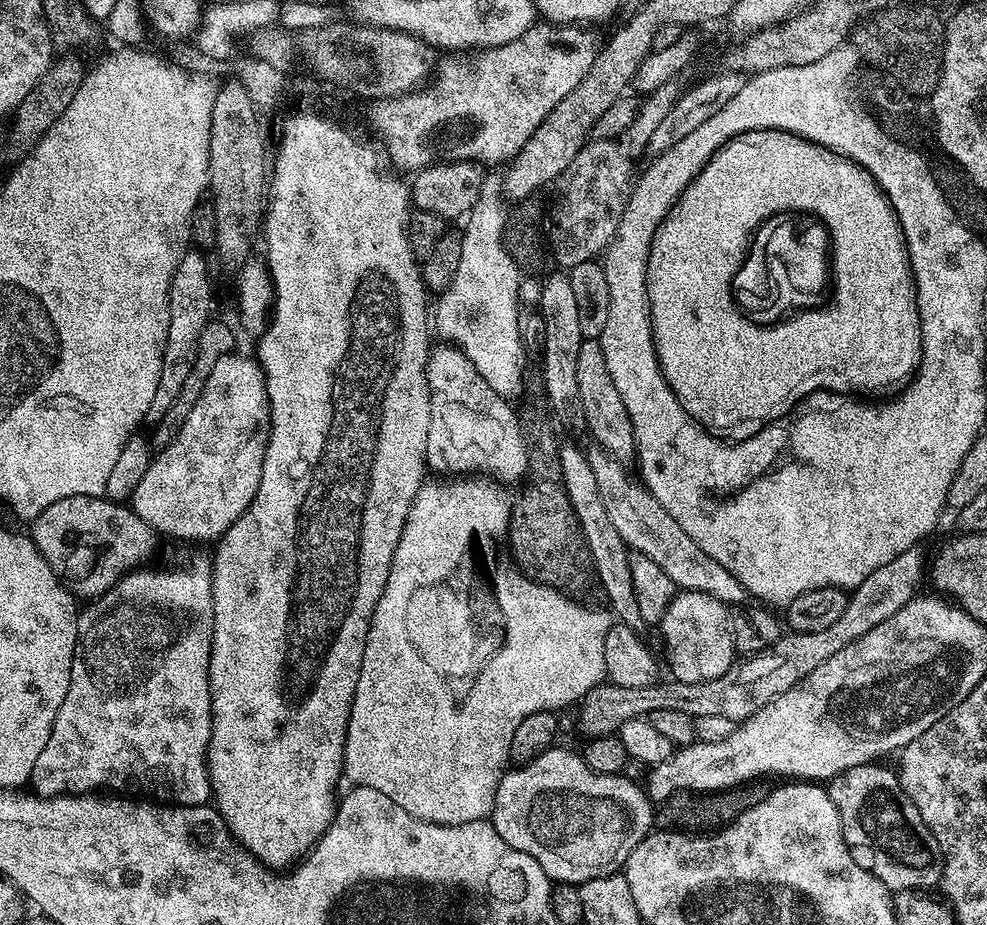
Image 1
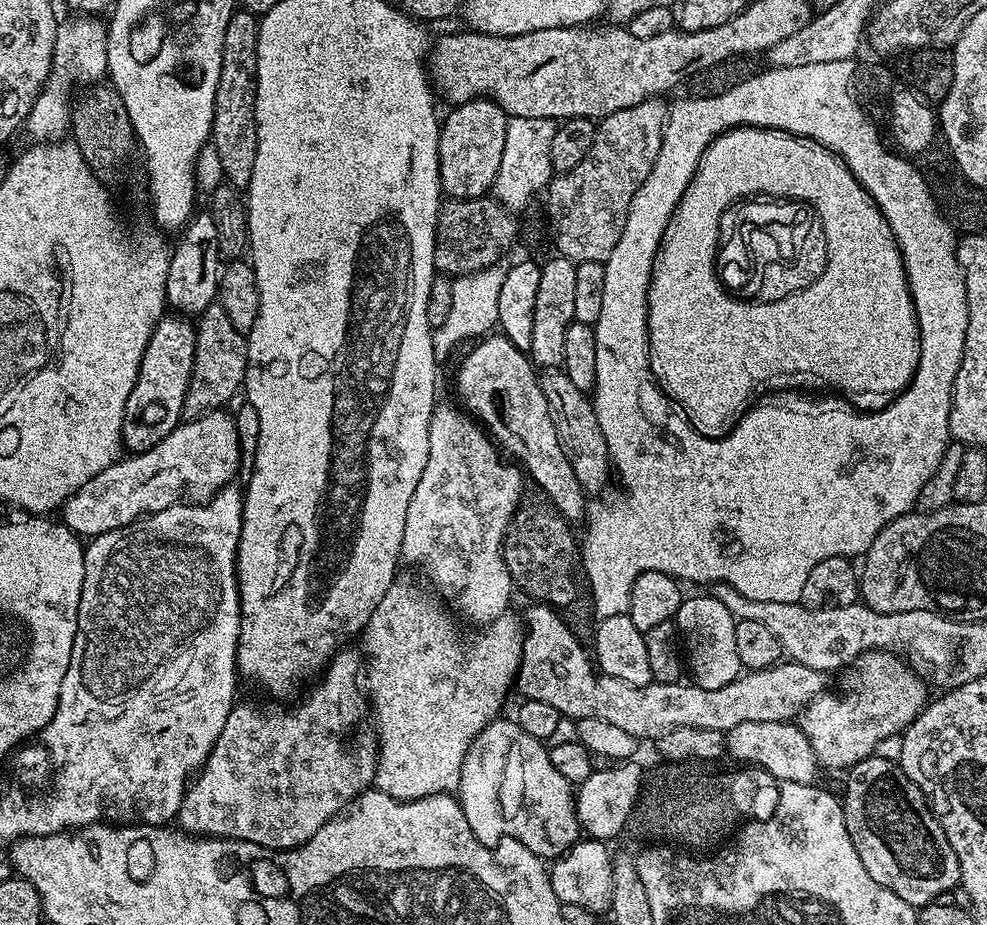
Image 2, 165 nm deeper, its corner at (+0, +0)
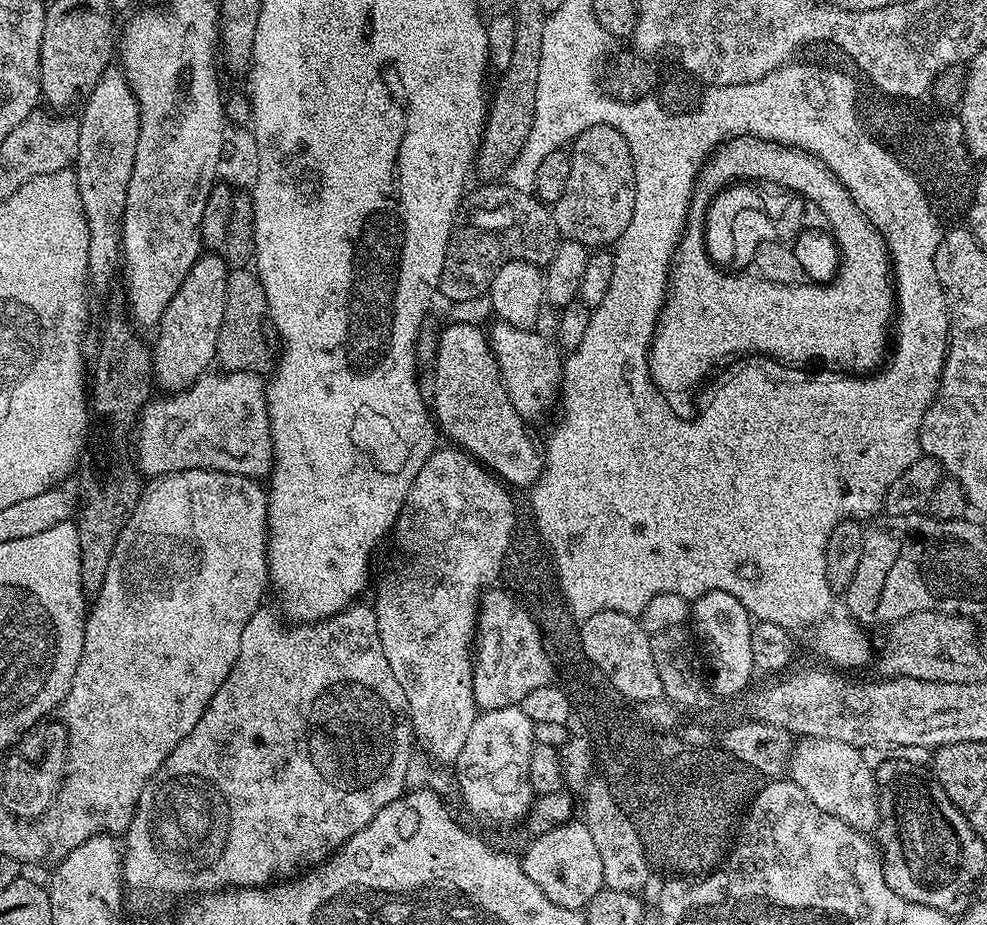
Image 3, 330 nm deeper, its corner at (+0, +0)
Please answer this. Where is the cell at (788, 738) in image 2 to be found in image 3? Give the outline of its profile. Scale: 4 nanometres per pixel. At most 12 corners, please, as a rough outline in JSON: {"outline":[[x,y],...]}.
{"outline":[[805,736],[786,772],[818,810],[875,829],[874,768],[846,742]]}

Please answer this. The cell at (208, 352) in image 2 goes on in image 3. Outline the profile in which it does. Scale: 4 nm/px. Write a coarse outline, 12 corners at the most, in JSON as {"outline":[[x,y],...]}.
{"outline":[[248,268],[228,273],[216,360],[257,371],[266,356],[265,291]]}

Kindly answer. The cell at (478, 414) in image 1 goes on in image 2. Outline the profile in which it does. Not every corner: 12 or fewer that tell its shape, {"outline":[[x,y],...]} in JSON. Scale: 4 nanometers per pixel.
{"outline":[[437,403],[402,530],[470,623],[507,613],[522,472]]}

